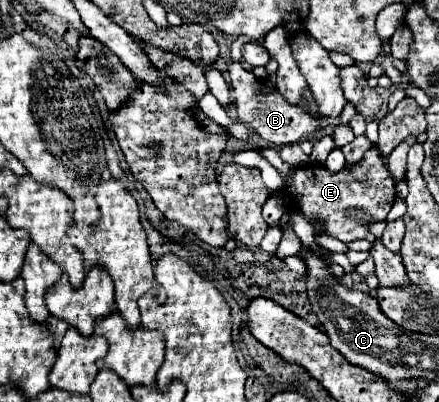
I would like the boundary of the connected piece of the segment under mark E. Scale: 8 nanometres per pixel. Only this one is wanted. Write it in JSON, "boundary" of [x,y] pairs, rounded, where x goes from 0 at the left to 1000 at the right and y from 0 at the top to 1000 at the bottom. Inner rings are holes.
{"boundary":[[[850,368],[831,378],[827,398],[800,413],[786,408],[772,428],[749,428],[740,413],[727,408],[695,408],[686,418],[672,418],[658,438],[640,433],[640,443],[645,473],[681,517],[677,527],[690,532],[718,572],[731,572],[740,587],[759,587],[786,607],[822,597],[841,582],[841,562],[795,537],[790,522],[809,517],[845,537],[845,547],[877,547],[900,498],[900,453],[877,423],[877,403],[868,403],[868,388]]]}

